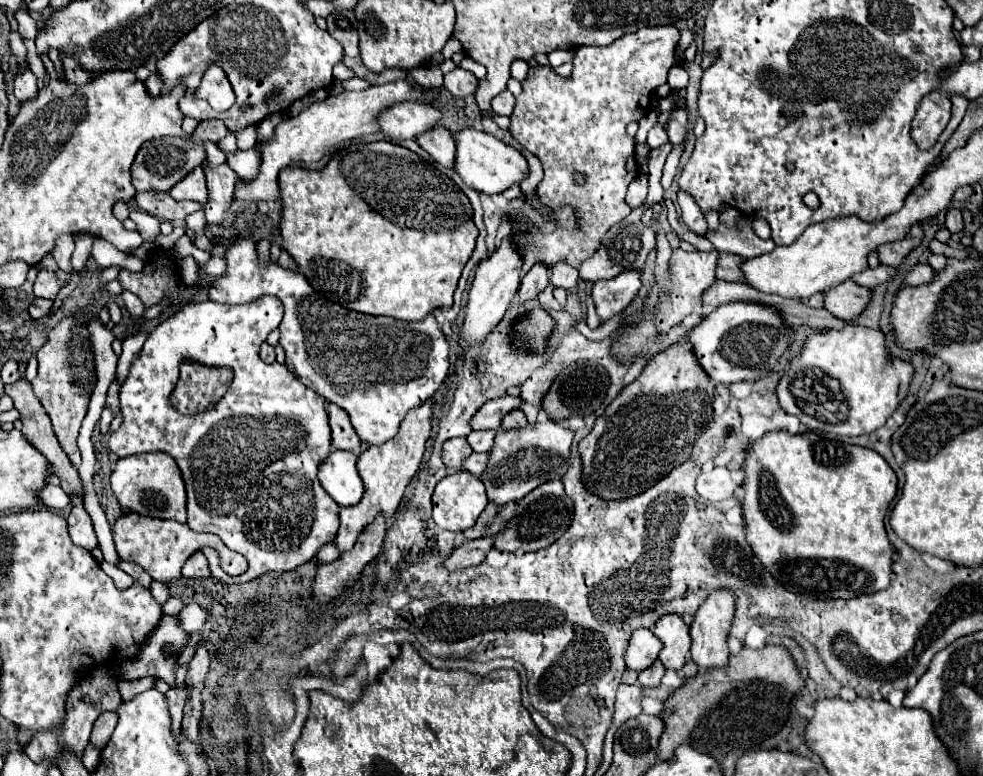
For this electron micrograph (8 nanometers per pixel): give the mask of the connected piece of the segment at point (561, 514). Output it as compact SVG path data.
M547 481L541 483L537 489L533 489L529 495L517 501L515 519L509 521L509 525L495 537L495 549L499 551L539 551L543 547L549 547L559 539L567 527L571 525L573 515L573 501L565 495L563 483L559 481Z

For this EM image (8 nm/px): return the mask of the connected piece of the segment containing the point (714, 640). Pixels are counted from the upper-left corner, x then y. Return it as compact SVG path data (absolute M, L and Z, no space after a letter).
M715 591L709 599L699 607L695 619L691 623L691 659L697 663L699 669L713 669L713 667L727 667L729 663L729 649L727 649L727 635L731 627L731 619L735 613L735 595L731 591Z

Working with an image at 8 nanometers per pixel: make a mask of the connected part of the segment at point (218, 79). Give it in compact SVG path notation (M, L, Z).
M211 65L205 71L201 85L195 91L195 97L207 99L213 109L229 109L235 103L235 93L229 85L227 75L223 73L223 69L219 65Z

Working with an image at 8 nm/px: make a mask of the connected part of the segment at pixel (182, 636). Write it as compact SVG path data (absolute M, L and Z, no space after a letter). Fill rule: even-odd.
M165 615L139 653L139 659L133 659L133 663L119 669L119 679L141 679L151 675L175 687L175 663L187 643L189 633L181 629L179 617Z

